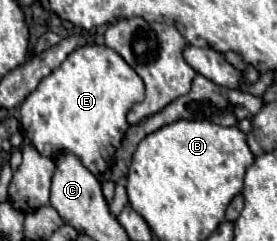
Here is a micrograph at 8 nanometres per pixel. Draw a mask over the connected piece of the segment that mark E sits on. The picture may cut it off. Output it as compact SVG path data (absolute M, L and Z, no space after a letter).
M87 44L71 52L65 58L65 62L59 68L55 68L45 80L41 80L41 84L23 100L23 104L19 106L21 126L31 144L43 156L55 158L61 152L71 152L81 160L81 164L91 174L101 178L109 170L109 162L115 156L117 148L121 146L121 140L129 128L127 112L131 104L141 102L143 96L145 96L143 80L115 50L99 44Z

